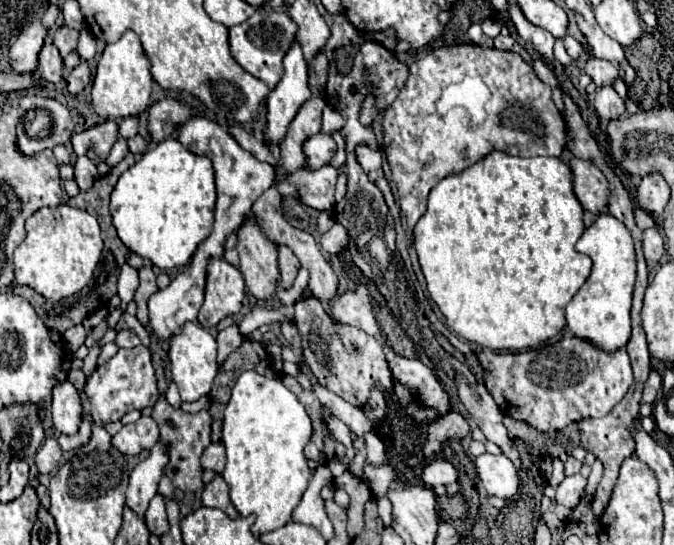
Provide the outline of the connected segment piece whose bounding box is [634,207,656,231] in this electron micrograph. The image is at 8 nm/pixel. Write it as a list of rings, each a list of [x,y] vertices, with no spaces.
[[[636,207],[636,209],[634,209],[634,215],[636,215],[636,223],[638,223],[638,227],[640,227],[642,231],[644,231],[644,229],[648,229],[648,227],[656,227],[656,225],[654,225],[652,215],[650,215],[650,213],[646,213],[644,209]]]

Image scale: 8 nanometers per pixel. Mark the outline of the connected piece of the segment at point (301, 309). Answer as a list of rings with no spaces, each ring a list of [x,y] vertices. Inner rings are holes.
[[[306,297],[296,303],[294,323],[296,323],[298,331],[302,333],[304,359],[308,363],[308,367],[312,369],[312,373],[318,377],[320,385],[328,387],[330,391],[340,395],[344,401],[348,401],[350,405],[360,407],[360,409],[366,407],[368,395],[374,387],[380,387],[384,391],[384,395],[388,395],[392,391],[392,375],[386,365],[382,347],[374,337],[370,337],[362,329],[346,325],[346,333],[340,333],[338,341],[334,341],[330,337],[330,333],[336,329],[336,323],[328,317],[328,313],[324,311],[322,303],[316,297]],[[350,345],[354,345],[356,351],[352,351]]]

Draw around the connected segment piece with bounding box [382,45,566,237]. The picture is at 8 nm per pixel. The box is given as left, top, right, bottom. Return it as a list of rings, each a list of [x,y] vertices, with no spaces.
[[[478,45],[438,47],[416,59],[408,69],[408,79],[398,97],[384,111],[382,135],[384,157],[390,165],[392,181],[398,189],[398,205],[402,203],[402,213],[406,217],[410,237],[416,221],[424,215],[432,185],[440,183],[452,173],[470,167],[492,149],[526,157],[560,157],[566,147],[566,129],[562,115],[552,101],[552,87],[544,85],[520,55]]]

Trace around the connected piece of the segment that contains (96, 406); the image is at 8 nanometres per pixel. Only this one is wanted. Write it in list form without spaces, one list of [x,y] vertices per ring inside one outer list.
[[[138,345],[134,349],[120,349],[112,359],[108,359],[102,367],[98,367],[88,379],[84,393],[90,401],[90,413],[96,425],[114,423],[120,421],[128,411],[132,409],[144,409],[154,407],[158,401],[158,387],[156,387],[156,375],[150,361],[150,351],[144,345]]]

